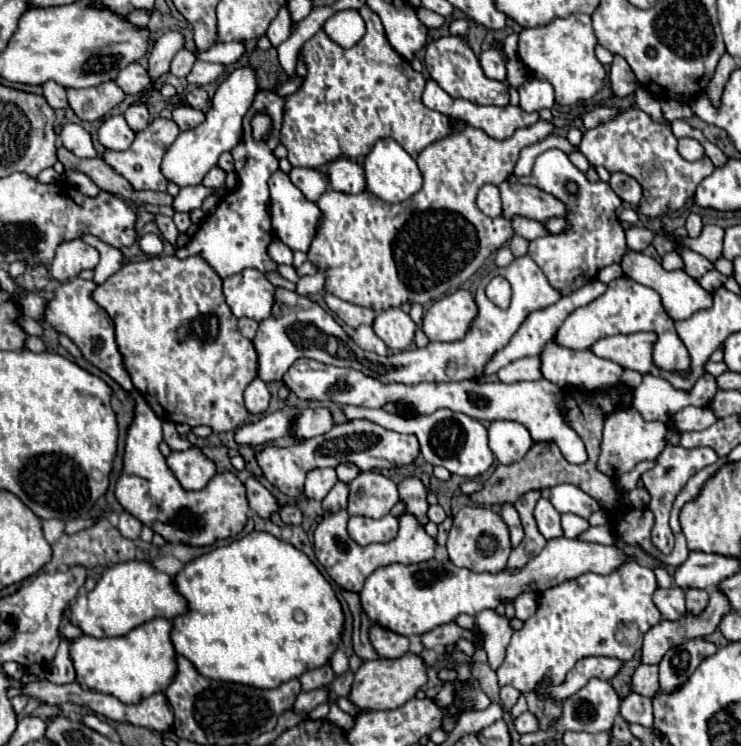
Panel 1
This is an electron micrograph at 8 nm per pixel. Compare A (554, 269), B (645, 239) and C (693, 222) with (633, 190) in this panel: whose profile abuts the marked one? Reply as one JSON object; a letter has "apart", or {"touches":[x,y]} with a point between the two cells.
{"A":{"touches":[614,192]},"B":"apart","C":"apart"}

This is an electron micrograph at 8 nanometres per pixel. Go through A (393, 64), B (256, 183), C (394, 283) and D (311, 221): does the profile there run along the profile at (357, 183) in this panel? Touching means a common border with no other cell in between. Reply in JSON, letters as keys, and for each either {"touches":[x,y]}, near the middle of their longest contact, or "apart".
{"A":{"touches":[345,156]},"B":"apart","C":{"touches":[344,191]},"D":"apart"}

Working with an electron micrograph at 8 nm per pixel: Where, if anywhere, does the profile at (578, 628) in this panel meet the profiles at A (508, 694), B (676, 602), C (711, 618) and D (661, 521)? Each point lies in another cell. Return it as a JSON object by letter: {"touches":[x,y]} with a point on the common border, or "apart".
{"A":{"touches":[513,686]},"B":{"touches":[654,604]},"C":{"touches":[646,632]},"D":"apart"}

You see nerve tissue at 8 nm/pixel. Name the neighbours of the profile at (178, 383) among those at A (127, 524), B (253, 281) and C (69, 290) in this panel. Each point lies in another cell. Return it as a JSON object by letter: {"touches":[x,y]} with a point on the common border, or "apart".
{"A":"apart","B":{"touches":[225,301]},"C":{"touches":[113,336]}}

